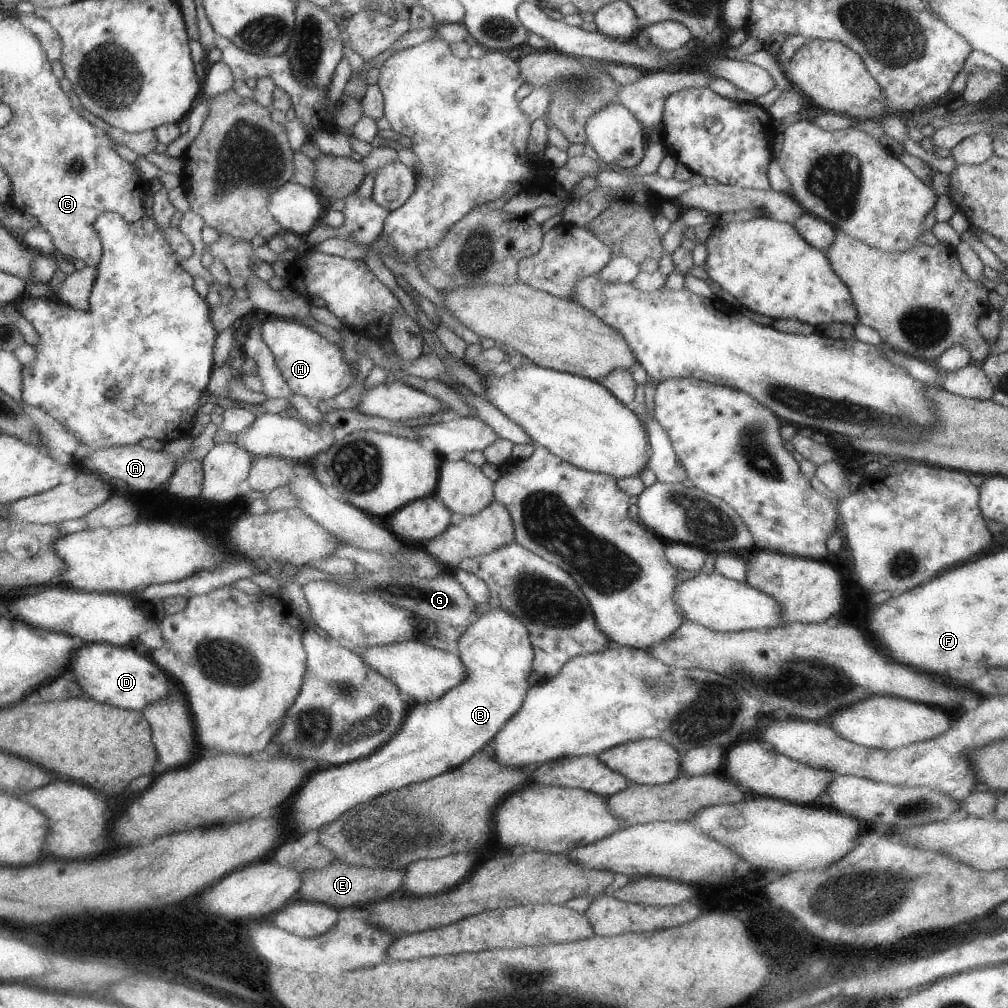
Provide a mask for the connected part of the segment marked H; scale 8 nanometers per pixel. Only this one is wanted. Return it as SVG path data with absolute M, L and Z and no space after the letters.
M268 318L261 327L261 338L270 351L274 371L292 394L302 395L314 403L318 401L329 403L355 382L356 372L344 359L341 348L327 342L311 327L303 326L295 319Z

